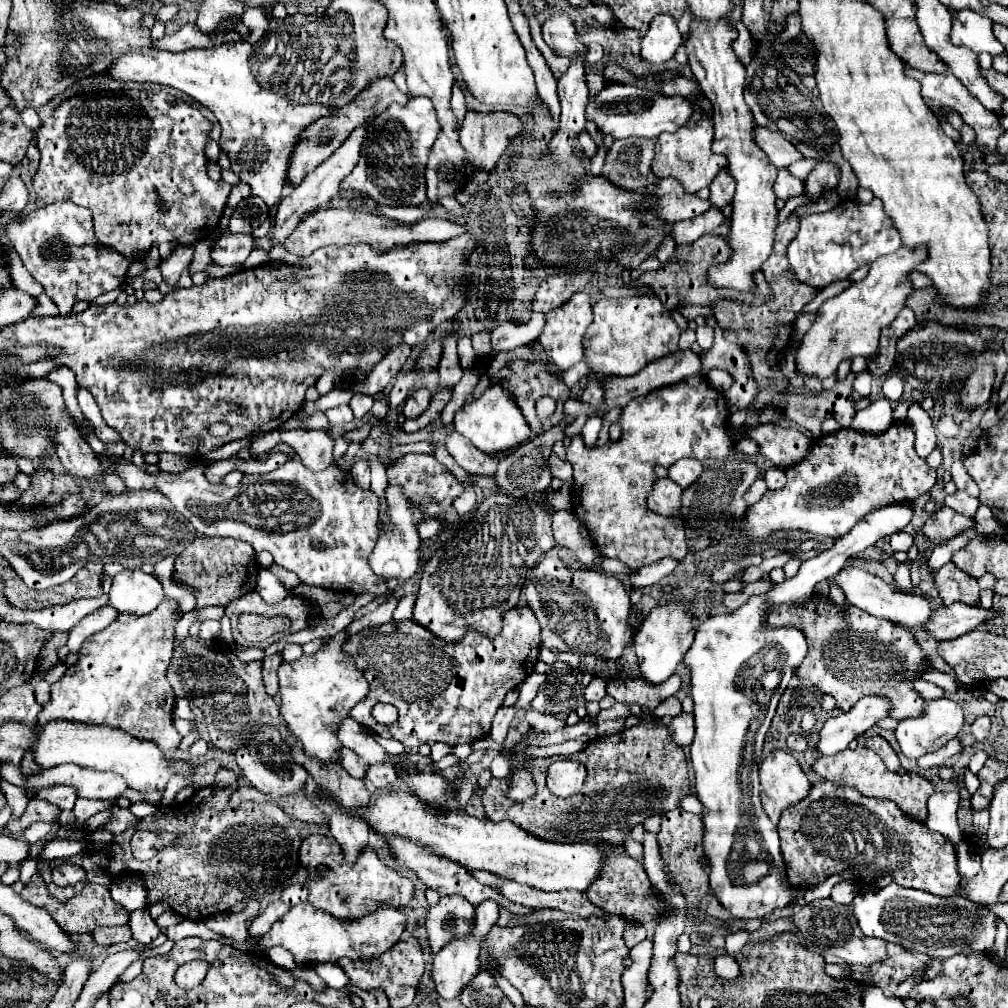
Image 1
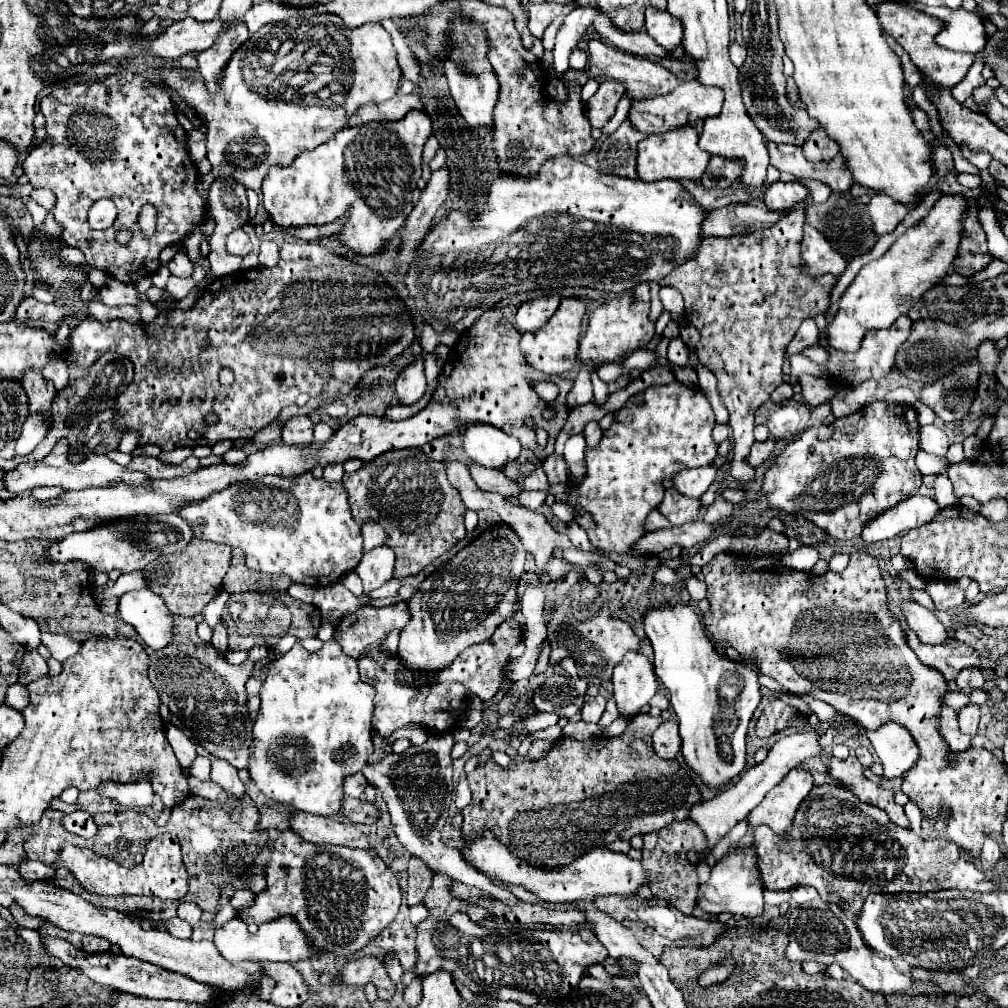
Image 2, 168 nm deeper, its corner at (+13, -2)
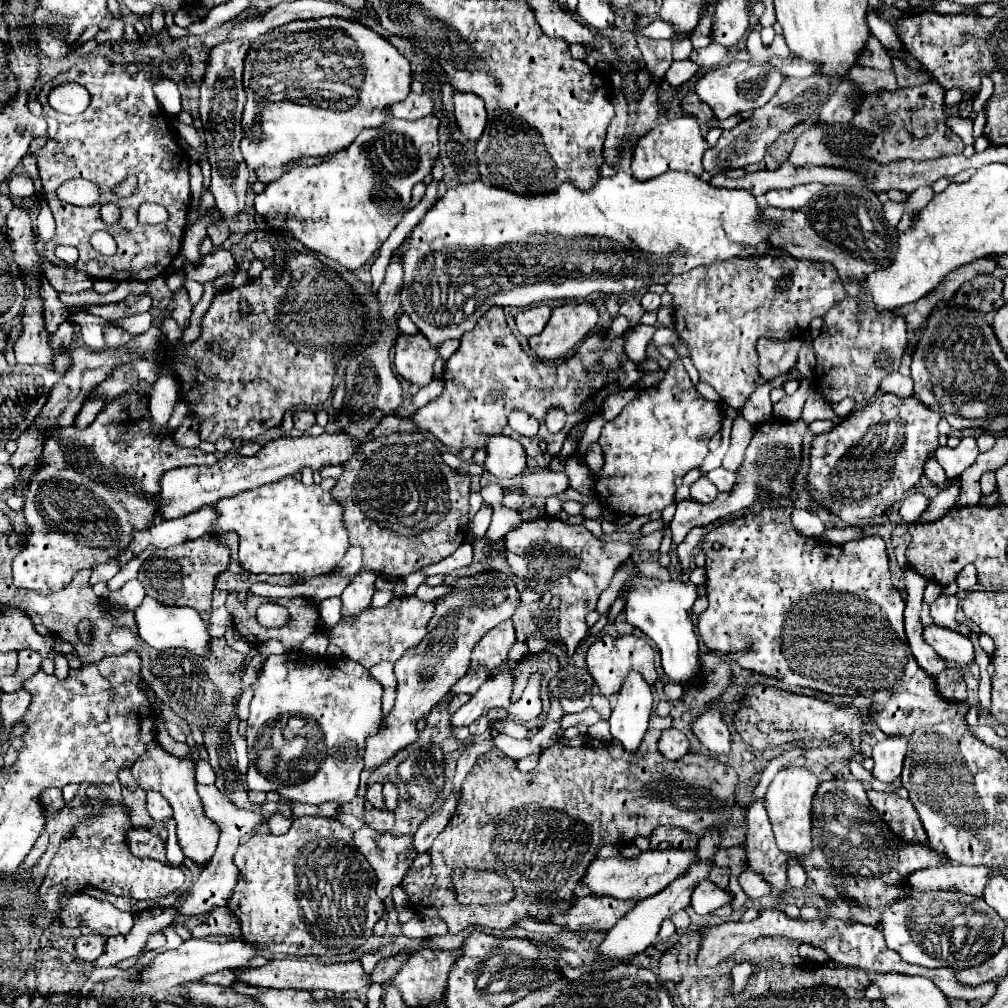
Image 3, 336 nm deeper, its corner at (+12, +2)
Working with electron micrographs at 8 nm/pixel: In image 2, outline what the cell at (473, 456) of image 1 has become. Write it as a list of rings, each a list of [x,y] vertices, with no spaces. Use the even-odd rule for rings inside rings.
[[[467,462],[465,466],[467,466],[471,478],[475,480],[475,484],[485,492],[497,492],[505,498],[517,496],[521,492],[521,488],[515,482],[509,482],[499,470],[483,468],[481,464],[475,464],[475,462]]]

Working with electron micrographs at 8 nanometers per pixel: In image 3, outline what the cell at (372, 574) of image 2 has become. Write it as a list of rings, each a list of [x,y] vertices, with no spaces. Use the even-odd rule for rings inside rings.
[[[360,572],[356,578],[344,588],[342,600],[342,620],[344,618],[358,618],[364,610],[370,608],[370,600],[374,594],[376,572]]]

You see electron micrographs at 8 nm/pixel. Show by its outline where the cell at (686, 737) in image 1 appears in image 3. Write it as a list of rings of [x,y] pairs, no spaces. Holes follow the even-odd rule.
[[[668,728],[660,736],[658,750],[662,752],[662,756],[666,760],[680,760],[682,756],[686,756],[690,752],[690,742],[688,742],[686,734],[682,734],[680,730]]]

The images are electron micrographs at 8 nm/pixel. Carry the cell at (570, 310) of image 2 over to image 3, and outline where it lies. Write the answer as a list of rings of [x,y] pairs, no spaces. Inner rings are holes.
[[[566,304],[552,310],[552,316],[538,336],[530,338],[532,352],[548,362],[558,362],[596,328],[598,312],[592,304]]]

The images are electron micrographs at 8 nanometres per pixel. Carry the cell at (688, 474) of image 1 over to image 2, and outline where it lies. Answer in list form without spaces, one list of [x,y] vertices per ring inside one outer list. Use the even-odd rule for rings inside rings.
[[[703,466],[695,470],[683,470],[673,476],[673,488],[687,498],[701,498],[715,480],[715,466]]]

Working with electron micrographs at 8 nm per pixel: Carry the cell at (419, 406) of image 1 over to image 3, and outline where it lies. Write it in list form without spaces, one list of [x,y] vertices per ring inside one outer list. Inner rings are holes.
[[[400,334],[396,340],[396,368],[402,378],[416,386],[426,386],[432,382],[432,368],[438,360],[436,348],[422,334]]]

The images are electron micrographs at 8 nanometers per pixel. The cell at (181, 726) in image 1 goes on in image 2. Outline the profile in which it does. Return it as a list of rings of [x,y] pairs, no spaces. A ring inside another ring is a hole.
[[[171,722],[165,724],[165,734],[167,734],[167,740],[169,740],[169,744],[171,744],[171,748],[173,748],[177,760],[181,764],[181,768],[183,768],[183,776],[189,776],[187,768],[189,768],[191,760],[197,756],[195,744],[177,726],[173,726]]]

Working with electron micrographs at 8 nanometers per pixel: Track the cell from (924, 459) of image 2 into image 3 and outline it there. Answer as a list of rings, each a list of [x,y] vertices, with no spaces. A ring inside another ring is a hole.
[[[964,438],[956,450],[952,448],[940,448],[936,452],[936,458],[938,462],[942,464],[942,468],[946,470],[948,478],[954,478],[954,476],[960,476],[970,464],[974,464],[978,456],[978,446],[976,446],[976,438]]]

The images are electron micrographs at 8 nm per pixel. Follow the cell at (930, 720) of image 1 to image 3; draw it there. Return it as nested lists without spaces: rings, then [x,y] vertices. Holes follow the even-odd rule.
[[[886,738],[872,748],[874,768],[872,776],[880,782],[894,782],[902,772],[902,762],[906,756],[906,740],[904,738]]]

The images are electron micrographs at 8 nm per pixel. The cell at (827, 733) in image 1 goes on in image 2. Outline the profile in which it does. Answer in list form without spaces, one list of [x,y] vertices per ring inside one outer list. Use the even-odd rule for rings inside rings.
[[[811,728],[811,730],[805,730],[805,732],[797,732],[793,736],[785,736],[785,738],[779,738],[773,748],[769,750],[769,756],[761,762],[761,764],[755,764],[753,768],[749,768],[737,784],[733,784],[731,788],[727,788],[725,792],[721,792],[719,796],[715,796],[713,800],[703,800],[701,804],[695,804],[691,806],[691,820],[697,822],[701,826],[701,830],[705,832],[705,836],[709,838],[709,850],[703,854],[707,856],[711,852],[711,848],[741,820],[747,818],[747,814],[763,800],[763,796],[775,786],[779,784],[779,780],[795,766],[801,766],[807,758],[815,758],[821,754],[823,746],[819,744],[819,738],[821,734],[817,732],[817,728]]]

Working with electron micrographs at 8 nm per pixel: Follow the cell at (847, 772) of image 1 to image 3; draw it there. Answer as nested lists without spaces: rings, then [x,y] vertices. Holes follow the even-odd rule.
[[[868,790],[868,800],[876,808],[876,812],[880,812],[880,818],[888,824],[888,828],[896,832],[896,836],[912,844],[926,844],[926,832],[922,828],[916,808],[908,798]]]

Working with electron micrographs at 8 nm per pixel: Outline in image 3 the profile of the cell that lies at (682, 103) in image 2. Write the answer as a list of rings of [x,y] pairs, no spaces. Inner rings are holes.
[[[754,30],[754,32],[750,32],[750,36],[746,40],[746,50],[750,54],[750,60],[746,60],[746,62],[734,60],[728,66],[722,66],[722,68],[708,72],[706,76],[702,76],[696,82],[696,94],[700,96],[700,100],[704,100],[716,112],[716,118],[720,118],[720,120],[730,118],[734,114],[750,114],[756,108],[764,106],[778,92],[780,84],[786,80],[786,76],[780,70],[770,66],[772,56],[788,58],[792,54],[788,50],[782,34],[774,38],[774,44],[764,46],[762,40],[760,40],[760,32]]]

